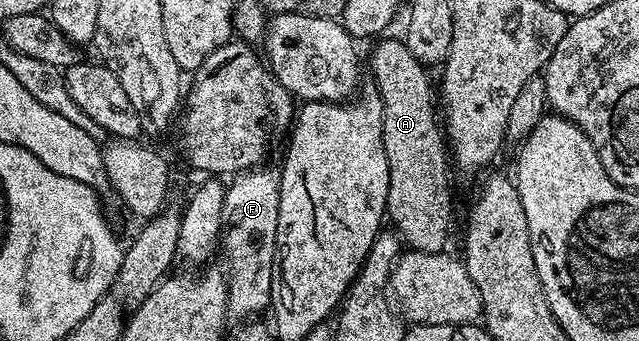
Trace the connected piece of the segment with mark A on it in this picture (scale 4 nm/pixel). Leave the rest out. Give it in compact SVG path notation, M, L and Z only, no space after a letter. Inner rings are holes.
M385 36L373 50L373 55L369 58L369 70L373 73L372 85L375 87L377 95L381 98L383 112L381 113L381 127L383 128L383 152L387 152L387 168L389 169L389 187L387 188L387 204L385 212L388 221L394 222L396 233L403 239L404 245L409 250L418 250L428 254L439 254L446 249L445 241L449 238L449 225L453 222L453 194L449 191L449 166L451 170L451 158L447 153L447 138L443 133L442 123L439 121L439 106L435 101L435 82L429 79L430 71L415 56L411 56L411 48L400 37L389 38Z

